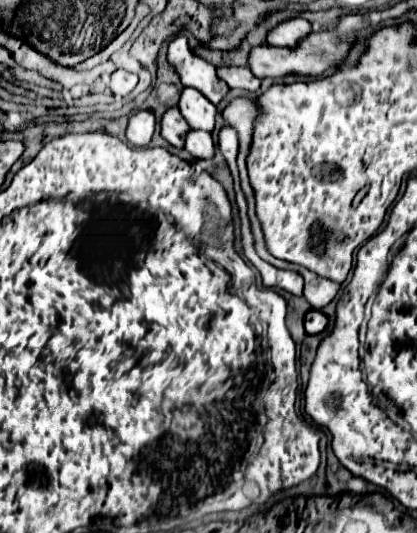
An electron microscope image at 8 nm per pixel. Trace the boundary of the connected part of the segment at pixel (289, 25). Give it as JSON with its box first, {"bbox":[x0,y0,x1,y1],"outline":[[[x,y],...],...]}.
{"bbox":[268,19,314,49],"outline":[[[290,19],[290,21],[280,23],[268,35],[268,43],[274,45],[274,47],[292,47],[292,49],[296,49],[312,31],[314,29],[306,19]]]}

